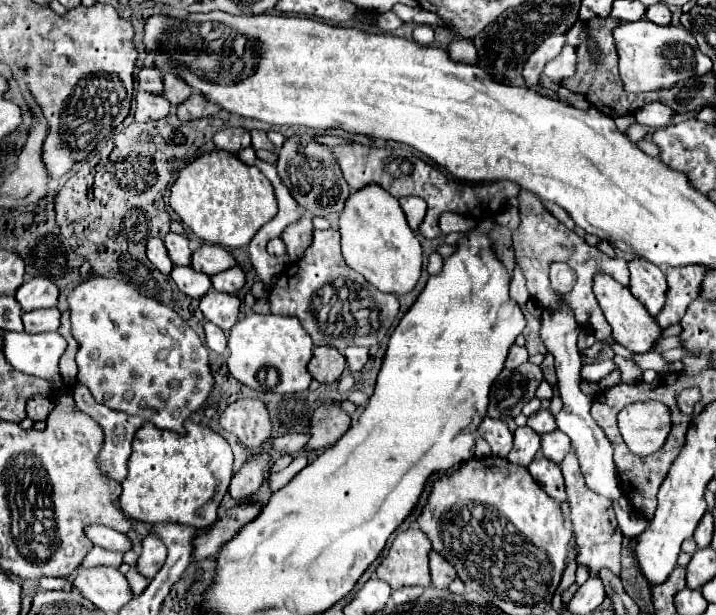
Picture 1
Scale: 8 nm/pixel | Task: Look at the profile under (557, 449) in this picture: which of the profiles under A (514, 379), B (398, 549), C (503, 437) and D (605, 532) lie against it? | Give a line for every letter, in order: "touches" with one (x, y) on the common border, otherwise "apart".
A: apart
B: apart
C: apart
D: touches (565, 455)

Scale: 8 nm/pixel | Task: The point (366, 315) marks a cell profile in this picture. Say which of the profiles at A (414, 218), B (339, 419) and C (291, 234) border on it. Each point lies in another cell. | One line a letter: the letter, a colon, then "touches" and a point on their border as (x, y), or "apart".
A: apart
B: apart
C: touches (305, 249)

